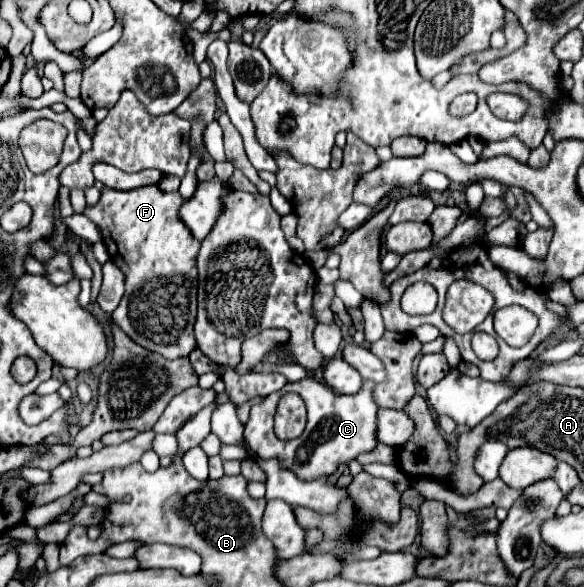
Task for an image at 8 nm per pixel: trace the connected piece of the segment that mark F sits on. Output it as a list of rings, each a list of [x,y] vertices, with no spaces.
[[[156,185],[132,191],[102,187],[100,201],[86,205],[82,213],[100,229],[110,259],[126,275],[126,293],[112,319],[134,343],[166,359],[186,357],[196,347],[196,255],[200,241],[188,233],[190,229],[178,217],[182,203],[180,193],[164,193]]]

